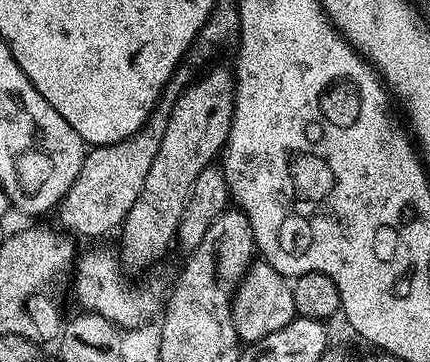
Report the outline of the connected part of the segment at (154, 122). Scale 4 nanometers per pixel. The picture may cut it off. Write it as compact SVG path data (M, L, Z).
M159 101L149 122L132 137L116 144L87 149L80 176L76 176L72 188L68 188L68 192L56 207L59 222L57 225L63 231L79 239L82 237L102 240L105 239L102 238L105 234L110 234L113 230L115 233L121 227L132 204L136 204L136 196L140 196L140 188L144 188L144 180L148 177L148 168L152 168L152 160L156 160L160 140L164 140L164 128L170 108L169 101Z

